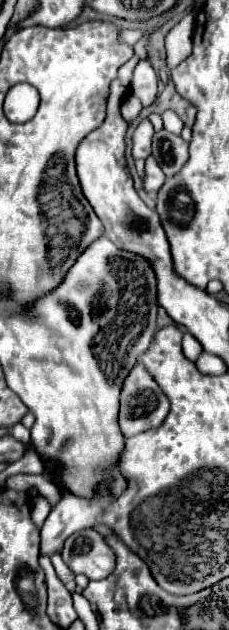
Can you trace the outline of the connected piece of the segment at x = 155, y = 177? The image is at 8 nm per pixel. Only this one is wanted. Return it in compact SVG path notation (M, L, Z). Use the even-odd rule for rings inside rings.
M148 157L148 159L146 159L146 181L144 181L144 189L146 189L146 191L158 191L158 189L162 187L164 179L166 179L166 175L164 175L162 169L158 167L156 159Z

